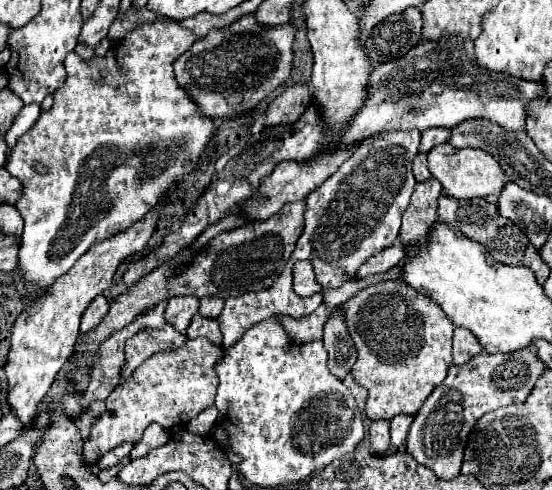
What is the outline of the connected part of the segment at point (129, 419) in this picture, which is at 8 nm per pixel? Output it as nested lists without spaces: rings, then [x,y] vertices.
[[[205,338],[187,340],[183,346],[155,354],[145,360],[131,378],[125,380],[123,386],[117,386],[107,396],[107,410],[93,422],[91,440],[83,446],[83,456],[89,464],[95,464],[99,456],[113,450],[121,442],[139,442],[145,428],[153,422],[161,424],[163,428],[173,428],[175,424],[181,426],[193,420],[199,412],[215,402],[215,392],[219,386],[219,378],[215,372],[215,364],[221,360],[223,348],[207,342]]]

